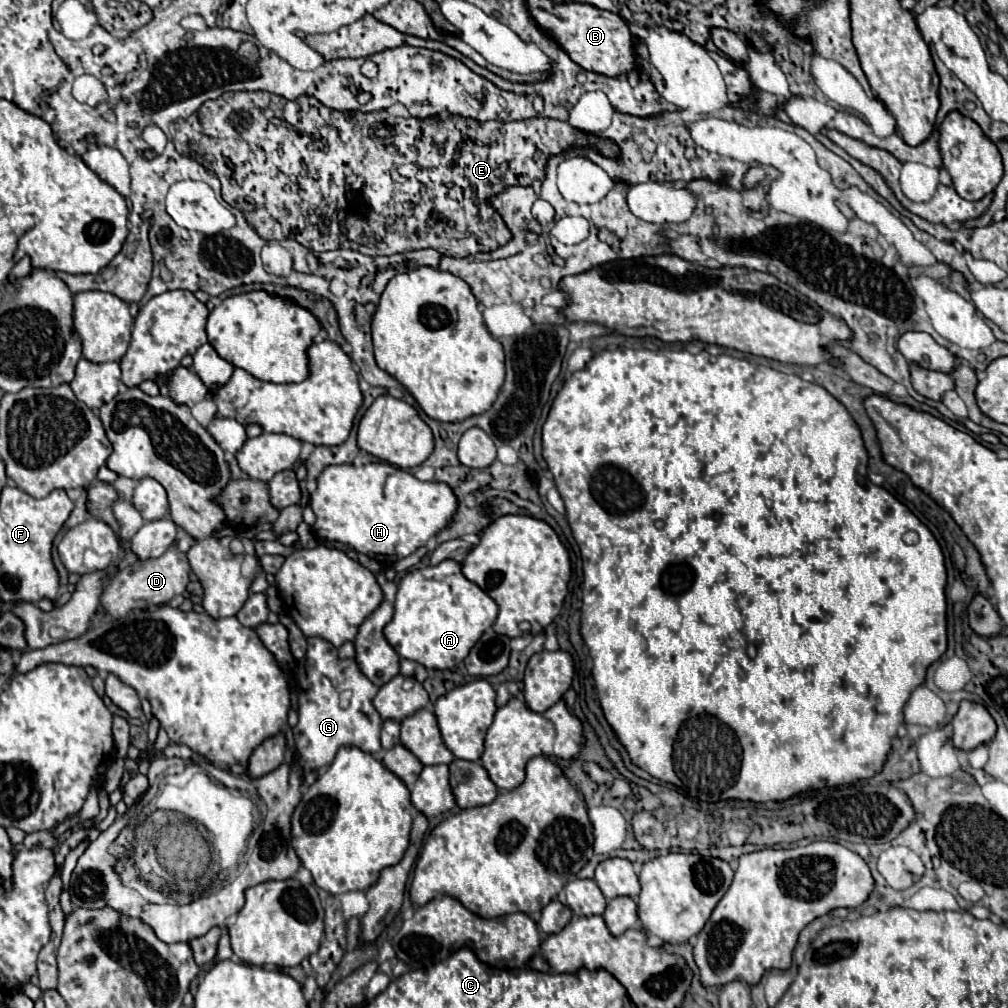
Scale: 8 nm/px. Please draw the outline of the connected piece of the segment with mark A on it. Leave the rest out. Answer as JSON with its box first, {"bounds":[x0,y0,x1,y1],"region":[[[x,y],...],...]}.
{"bounds":[383,561,497,669],"region":[[[443,561],[435,567],[423,567],[407,573],[401,583],[399,591],[395,597],[395,615],[393,619],[385,625],[383,635],[389,641],[389,645],[405,659],[421,663],[425,669],[451,669],[457,663],[461,663],[475,641],[493,625],[497,617],[497,605],[495,601],[481,591],[475,583],[465,579],[461,573],[461,565],[455,561]]]}

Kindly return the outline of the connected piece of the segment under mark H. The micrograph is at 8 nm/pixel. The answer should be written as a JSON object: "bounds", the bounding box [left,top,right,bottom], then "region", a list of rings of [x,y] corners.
{"bounds":[309,463,457,563],"region":[[[369,463],[363,467],[331,465],[323,469],[323,473],[317,477],[317,489],[311,493],[309,505],[317,517],[313,525],[313,533],[317,539],[339,541],[371,559],[395,563],[415,553],[421,545],[429,541],[431,535],[447,525],[451,515],[457,511],[457,497],[445,483],[419,481],[411,473],[387,463]]]}

